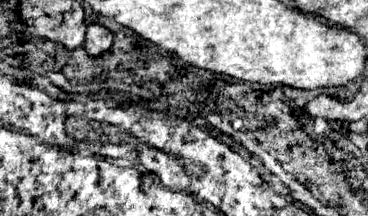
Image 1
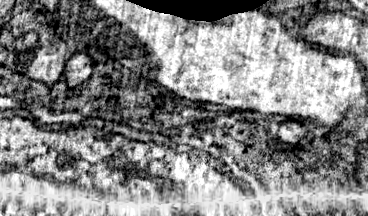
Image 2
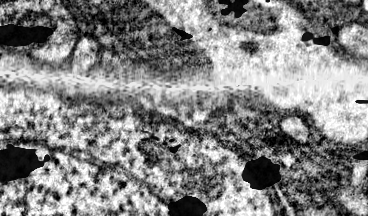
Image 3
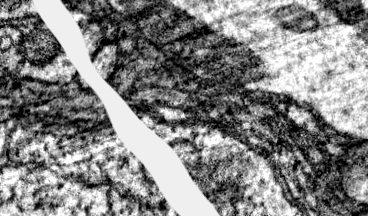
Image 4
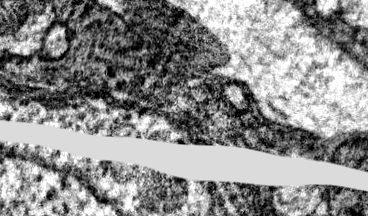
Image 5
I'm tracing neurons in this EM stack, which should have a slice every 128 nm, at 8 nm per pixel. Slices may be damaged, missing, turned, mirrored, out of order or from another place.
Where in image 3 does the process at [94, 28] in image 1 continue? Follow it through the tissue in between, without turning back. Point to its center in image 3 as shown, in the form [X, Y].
[87, 52]

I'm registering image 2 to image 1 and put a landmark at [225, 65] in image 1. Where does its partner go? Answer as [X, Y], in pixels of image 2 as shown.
[206, 85]

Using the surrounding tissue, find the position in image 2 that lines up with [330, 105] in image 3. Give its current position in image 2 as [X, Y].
[312, 113]

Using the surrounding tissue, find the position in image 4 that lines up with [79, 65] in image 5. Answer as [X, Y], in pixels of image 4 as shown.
[128, 92]

